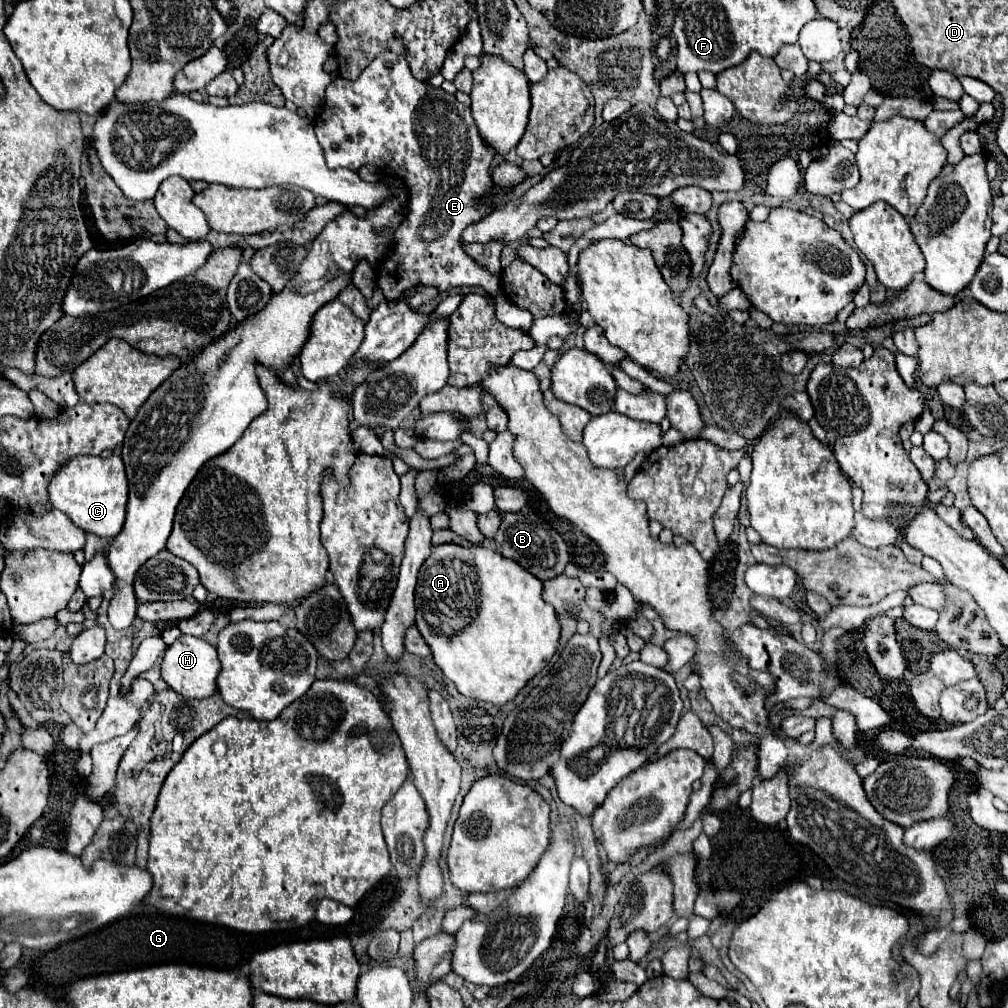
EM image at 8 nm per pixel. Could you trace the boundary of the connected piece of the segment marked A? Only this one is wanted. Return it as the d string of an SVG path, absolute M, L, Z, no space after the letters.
M440 544L432 548L430 558L422 564L420 574L418 574L418 586L416 586L416 626L422 634L422 638L426 640L426 644L432 650L434 656L434 664L444 672L446 678L450 678L454 682L454 686L458 688L460 694L464 694L466 698L474 698L474 700L484 700L490 704L506 704L510 700L514 700L518 696L518 692L536 676L542 672L542 668L550 662L550 658L556 654L558 648L558 640L560 640L560 622L556 618L556 612L552 606L548 606L542 600L542 582L528 574L528 570L524 570L522 566L518 566L516 562L512 562L510 558L504 558L500 552L490 550L486 546L472 546L472 548L464 548L464 546L456 546L456 544Z

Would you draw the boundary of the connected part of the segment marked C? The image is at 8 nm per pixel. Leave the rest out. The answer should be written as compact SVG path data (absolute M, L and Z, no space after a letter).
M84 454L70 458L52 476L52 482L48 486L48 502L52 508L68 514L72 524L80 526L84 532L92 532L102 538L114 538L122 530L128 502L128 480L122 458Z

